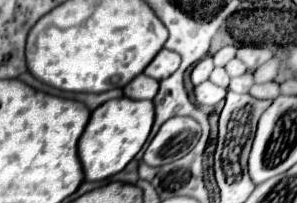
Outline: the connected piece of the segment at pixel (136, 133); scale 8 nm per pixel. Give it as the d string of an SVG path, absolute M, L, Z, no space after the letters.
M128 97L110 99L92 111L92 117L78 141L78 157L88 181L102 181L120 173L146 143L154 123L154 103L134 101Z

